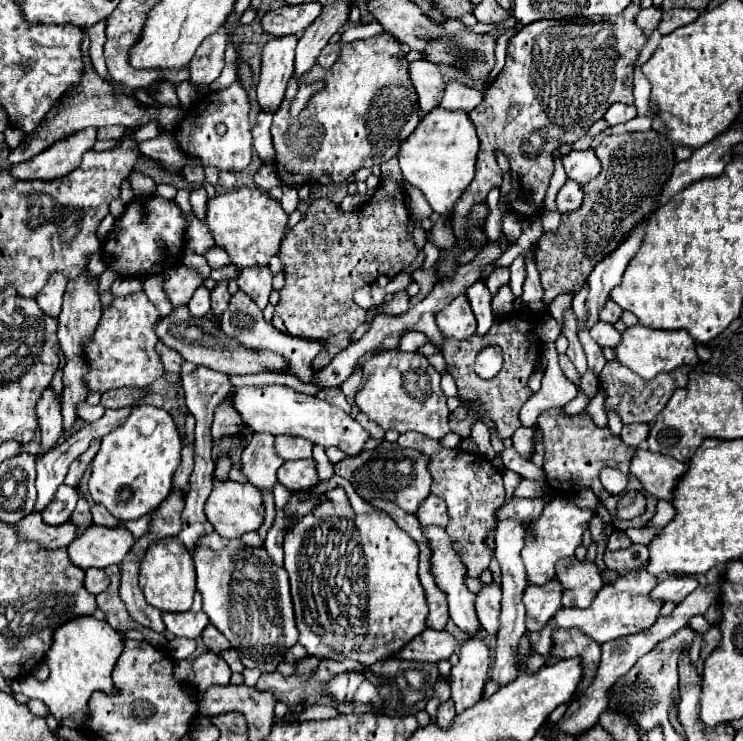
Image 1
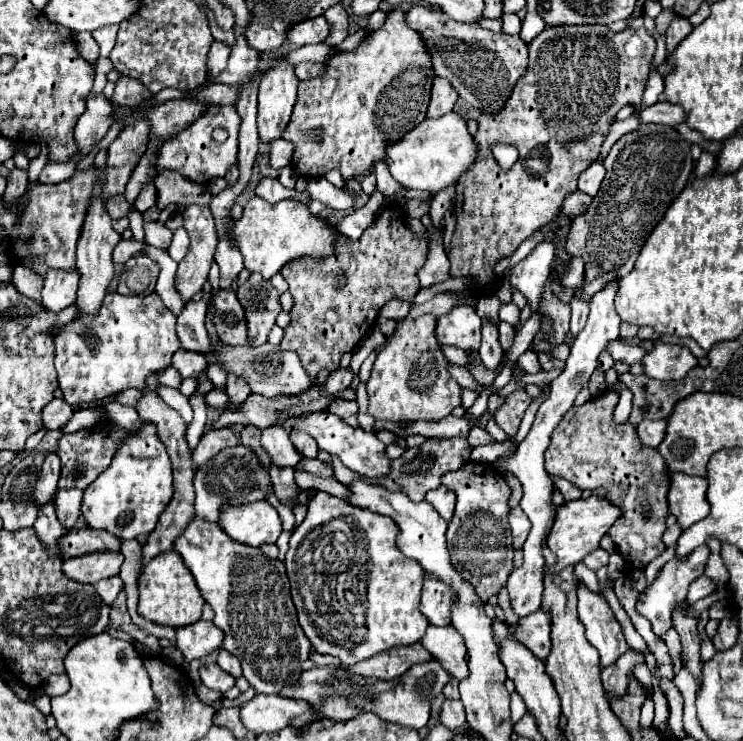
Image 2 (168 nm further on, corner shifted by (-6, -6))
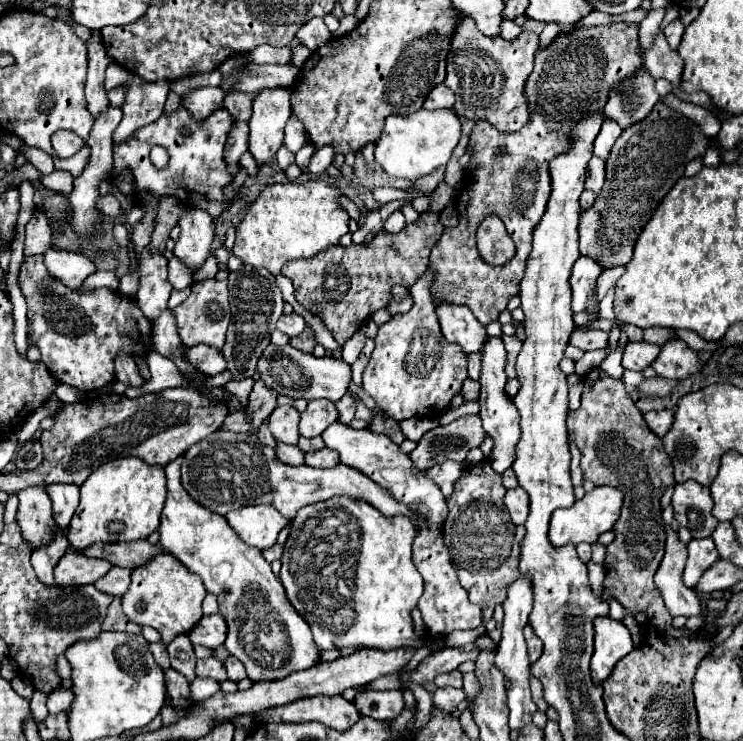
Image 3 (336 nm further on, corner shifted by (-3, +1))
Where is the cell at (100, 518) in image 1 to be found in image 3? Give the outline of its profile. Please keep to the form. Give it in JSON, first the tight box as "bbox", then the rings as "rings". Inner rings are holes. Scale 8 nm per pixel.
{"bbox":[169,635,197,683],"rings":[[[187,635],[177,637],[173,641],[173,653],[169,653],[169,659],[171,659],[171,667],[177,673],[181,673],[187,679],[187,683],[193,683],[193,679],[197,677],[195,675],[195,661],[197,661],[197,657],[193,653],[193,647],[191,647]]]}

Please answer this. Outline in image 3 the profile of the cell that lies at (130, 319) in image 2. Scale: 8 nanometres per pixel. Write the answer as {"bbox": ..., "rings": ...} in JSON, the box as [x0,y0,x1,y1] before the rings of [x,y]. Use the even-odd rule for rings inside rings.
{"bbox":[17,255,151,391],"rings":[[[25,255],[17,283],[27,301],[29,337],[41,351],[41,359],[51,375],[79,391],[101,389],[113,381],[113,359],[117,351],[141,353],[151,347],[151,321],[143,317],[135,299],[111,289],[67,289],[49,277],[43,255]]]}

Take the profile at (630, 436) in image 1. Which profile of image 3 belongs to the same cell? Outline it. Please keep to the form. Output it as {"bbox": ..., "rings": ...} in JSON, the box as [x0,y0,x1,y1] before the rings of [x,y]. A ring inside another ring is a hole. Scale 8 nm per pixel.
{"bbox":[645,409,673,437],"rings":[[[663,409],[663,411],[649,411],[649,413],[645,413],[645,421],[647,421],[649,429],[655,435],[663,437],[673,425],[673,411],[667,411],[667,409]]]}

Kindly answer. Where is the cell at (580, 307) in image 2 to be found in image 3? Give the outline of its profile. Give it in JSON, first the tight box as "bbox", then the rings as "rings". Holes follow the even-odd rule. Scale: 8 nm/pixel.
{"bbox":[571,255,599,313],"rings":[[[581,255],[571,271],[571,289],[573,289],[573,311],[581,313],[587,307],[589,293],[593,291],[593,283],[599,277],[599,263],[595,263],[591,257]]]}

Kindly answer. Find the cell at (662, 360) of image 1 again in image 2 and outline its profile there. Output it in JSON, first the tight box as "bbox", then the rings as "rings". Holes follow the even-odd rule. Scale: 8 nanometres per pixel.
{"bbox":[642,342,698,380],"rings":[[[658,342],[646,356],[642,358],[644,374],[658,380],[680,380],[698,364],[696,356],[678,344]]]}

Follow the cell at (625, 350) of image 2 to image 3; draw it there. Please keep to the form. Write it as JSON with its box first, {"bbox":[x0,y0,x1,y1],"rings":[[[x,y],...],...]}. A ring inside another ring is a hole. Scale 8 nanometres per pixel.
{"bbox":[623,341,659,371],"rings":[[[641,341],[641,343],[627,343],[625,353],[623,353],[623,367],[631,369],[631,371],[643,371],[645,367],[651,365],[651,361],[655,361],[655,357],[659,355],[659,345]]]}

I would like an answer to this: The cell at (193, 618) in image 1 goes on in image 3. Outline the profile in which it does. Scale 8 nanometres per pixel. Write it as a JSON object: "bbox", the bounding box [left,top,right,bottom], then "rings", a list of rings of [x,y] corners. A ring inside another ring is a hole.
{"bbox":[187,613,227,649],"rings":[[[215,613],[215,615],[203,617],[197,623],[197,627],[191,631],[191,635],[187,635],[187,637],[193,645],[203,645],[203,647],[215,649],[215,647],[223,645],[225,635],[227,635],[225,617],[221,613]]]}

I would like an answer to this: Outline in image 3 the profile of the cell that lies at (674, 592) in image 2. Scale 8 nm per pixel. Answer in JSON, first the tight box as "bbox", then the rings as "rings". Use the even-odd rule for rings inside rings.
{"bbox":[683,537,719,587],"rings":[[[709,537],[699,539],[699,541],[695,541],[695,539],[689,541],[687,549],[689,549],[689,557],[687,557],[687,567],[685,567],[683,579],[685,579],[687,587],[693,587],[699,581],[699,577],[719,559],[719,553],[715,549],[713,539],[709,539]]]}

